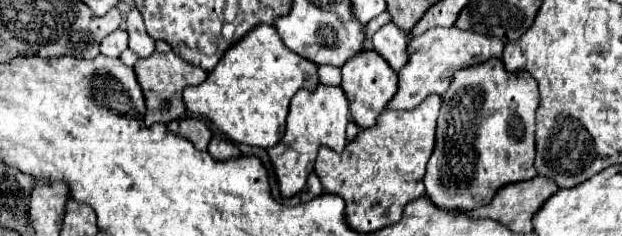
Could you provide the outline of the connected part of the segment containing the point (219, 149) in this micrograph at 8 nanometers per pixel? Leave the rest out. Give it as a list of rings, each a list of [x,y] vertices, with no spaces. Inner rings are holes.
[[[219,137],[211,139],[207,151],[209,151],[209,155],[213,155],[213,159],[219,159],[219,161],[225,161],[225,159],[241,155],[239,149],[235,147],[235,143],[231,143],[229,139],[219,139]]]

